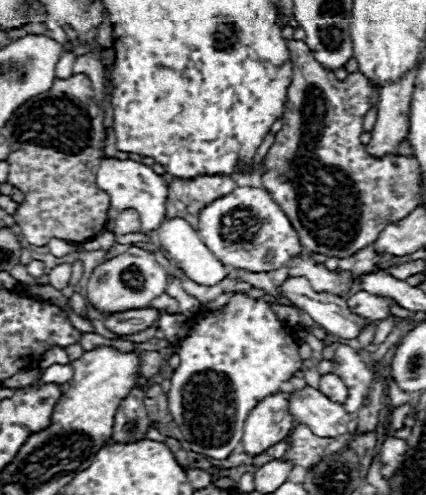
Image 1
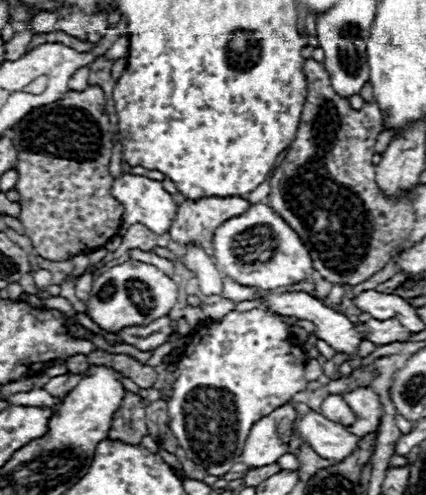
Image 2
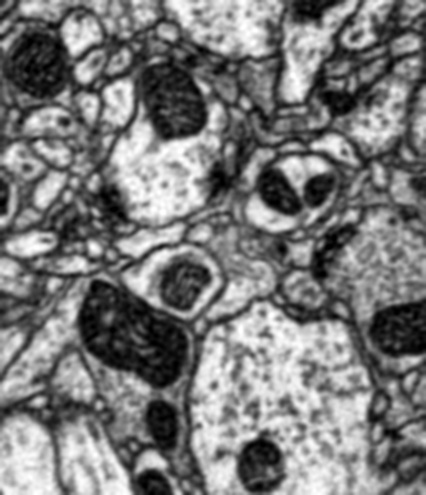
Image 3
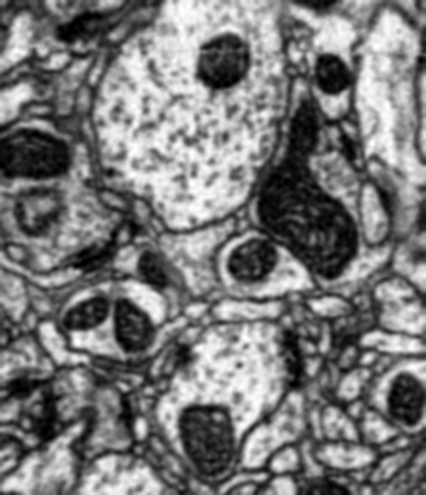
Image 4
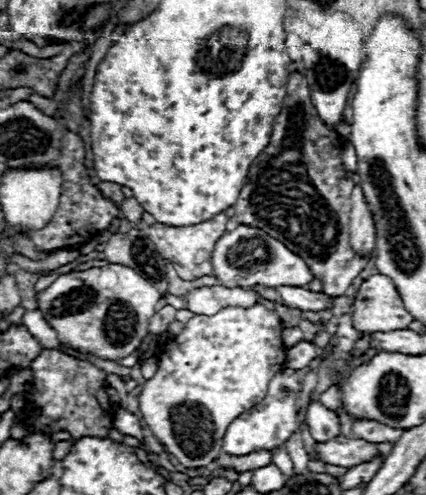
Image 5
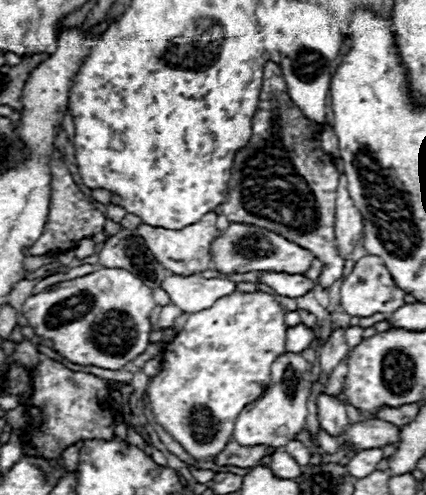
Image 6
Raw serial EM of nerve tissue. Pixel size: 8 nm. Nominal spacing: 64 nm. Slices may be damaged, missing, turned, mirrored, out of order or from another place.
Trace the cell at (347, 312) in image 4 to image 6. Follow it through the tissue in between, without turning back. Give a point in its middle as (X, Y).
(285, 285)

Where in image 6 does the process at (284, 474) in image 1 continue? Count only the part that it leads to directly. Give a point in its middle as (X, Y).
(283, 466)

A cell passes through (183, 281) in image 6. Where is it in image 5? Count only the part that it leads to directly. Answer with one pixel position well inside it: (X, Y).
(207, 301)

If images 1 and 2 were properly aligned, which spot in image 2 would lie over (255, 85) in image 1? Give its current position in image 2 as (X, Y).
(271, 103)

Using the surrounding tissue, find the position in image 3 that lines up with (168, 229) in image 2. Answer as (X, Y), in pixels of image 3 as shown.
(274, 272)

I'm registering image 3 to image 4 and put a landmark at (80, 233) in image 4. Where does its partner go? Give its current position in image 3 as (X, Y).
(352, 262)

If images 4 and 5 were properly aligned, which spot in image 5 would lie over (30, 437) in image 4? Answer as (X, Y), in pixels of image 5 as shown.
(16, 422)

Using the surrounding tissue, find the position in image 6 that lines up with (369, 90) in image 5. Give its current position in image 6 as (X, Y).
(347, 71)

